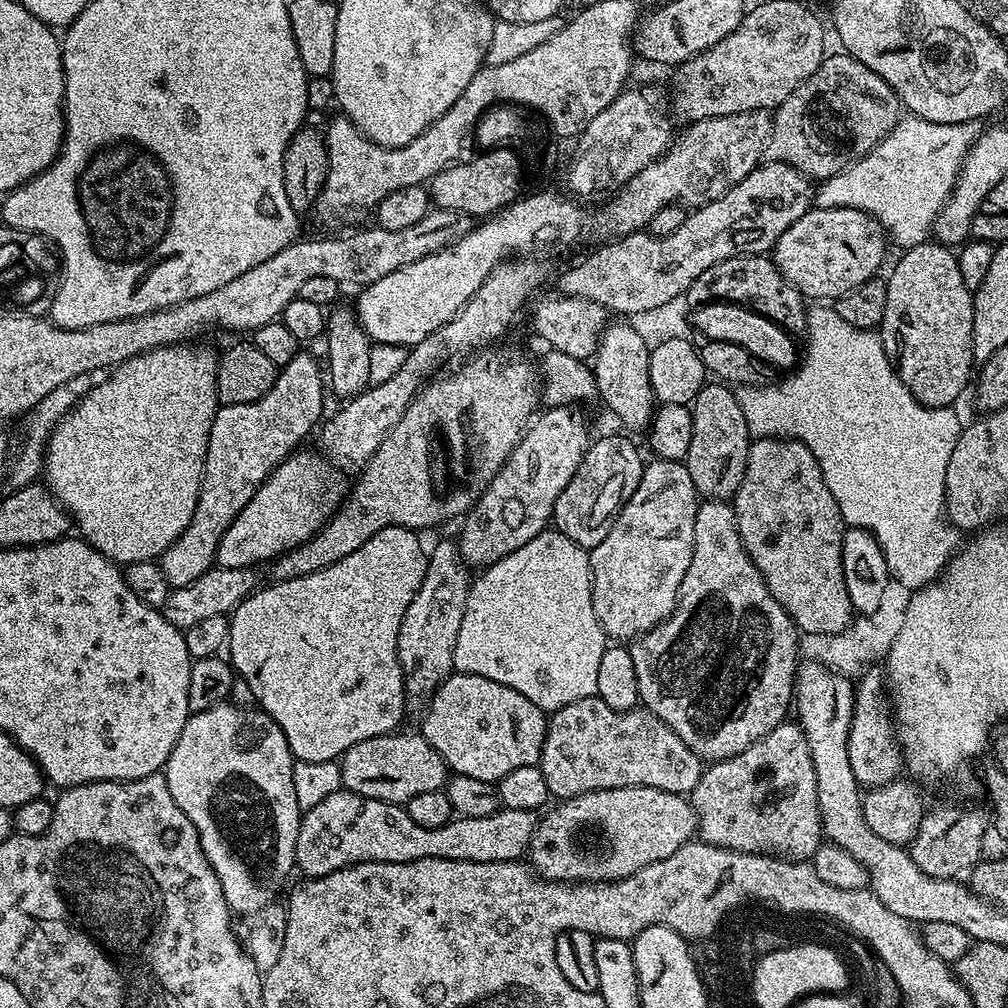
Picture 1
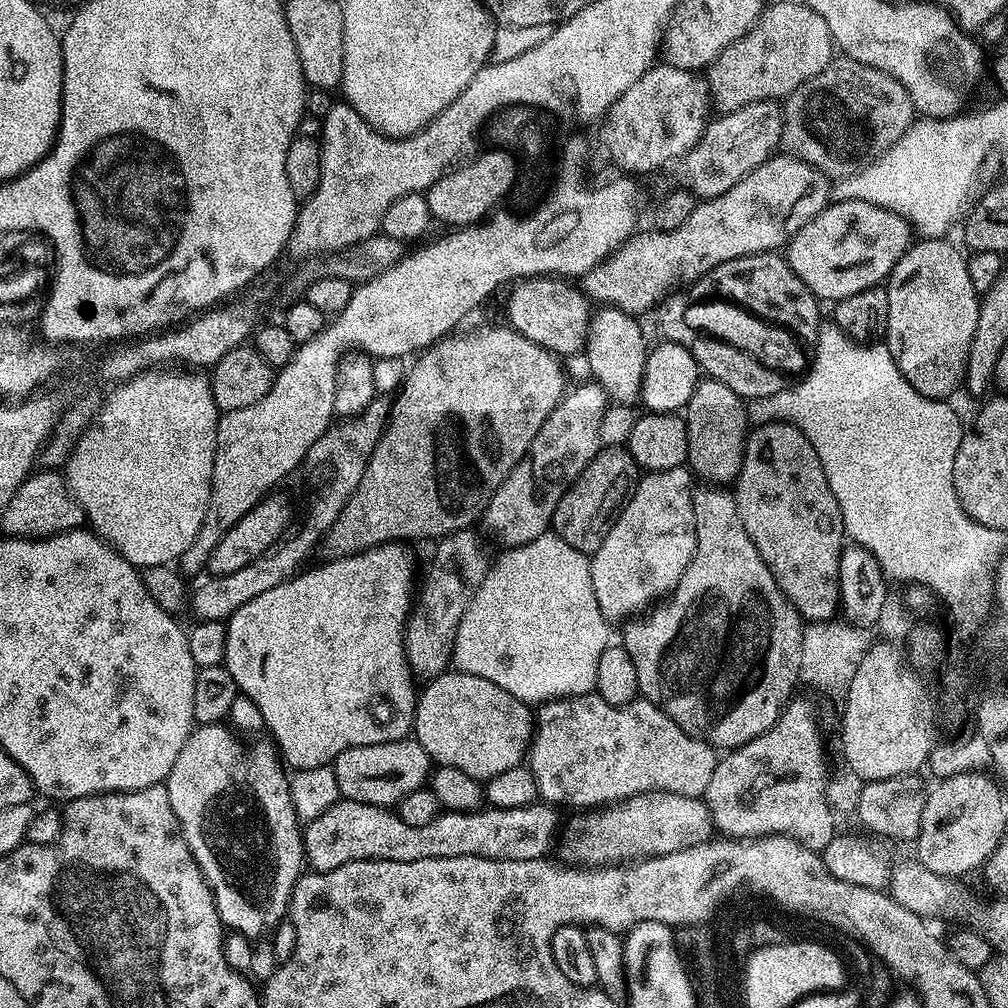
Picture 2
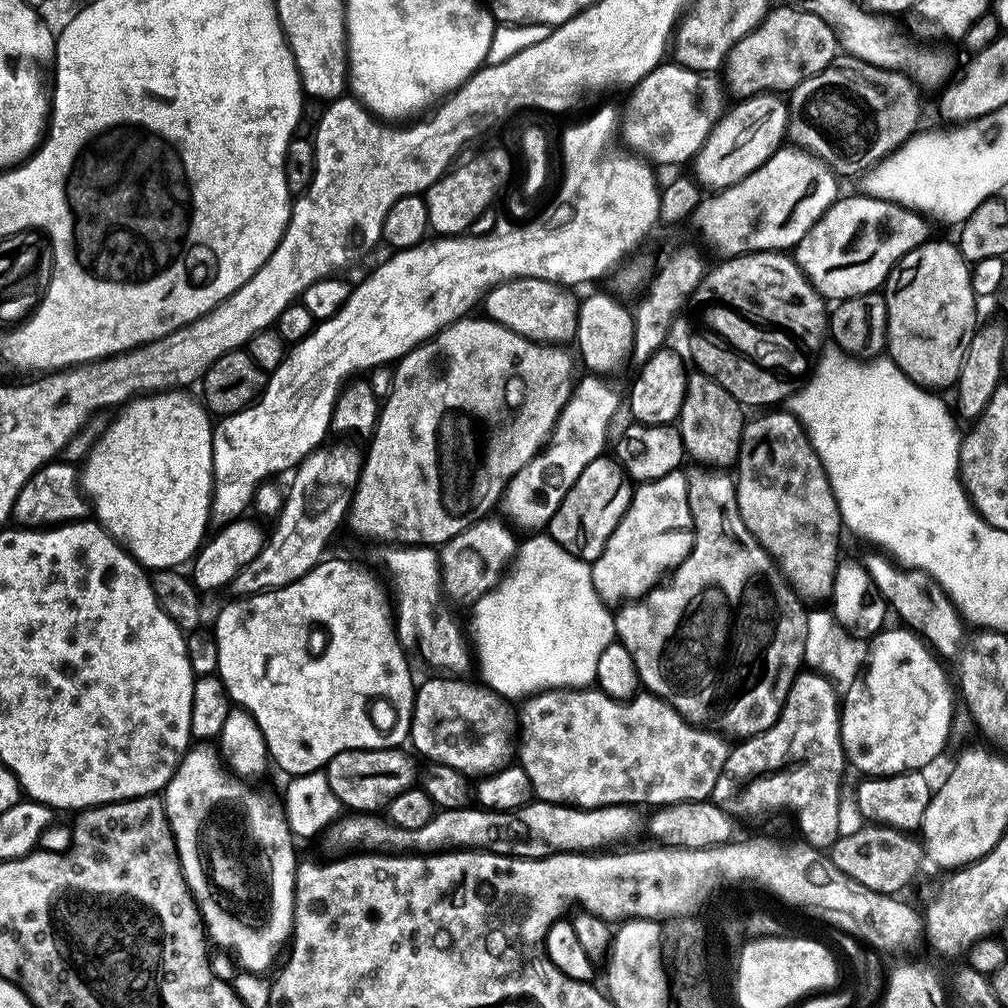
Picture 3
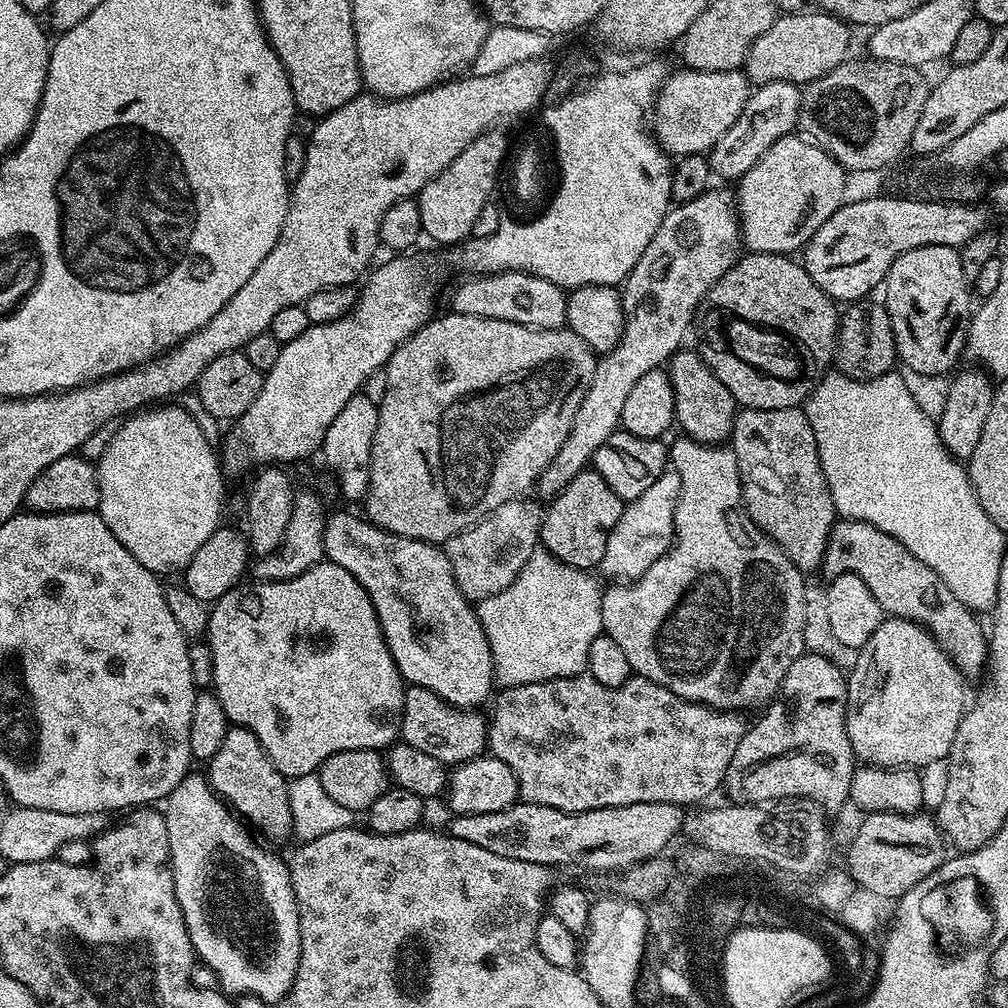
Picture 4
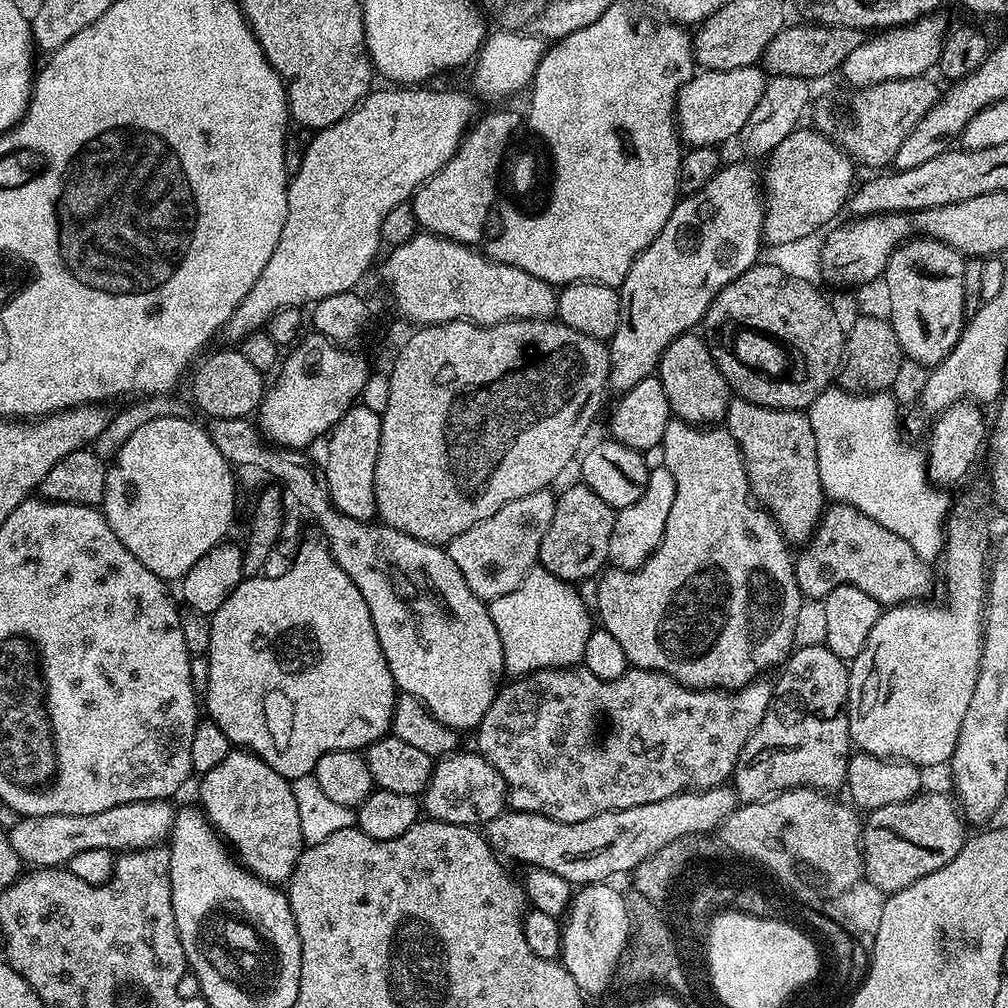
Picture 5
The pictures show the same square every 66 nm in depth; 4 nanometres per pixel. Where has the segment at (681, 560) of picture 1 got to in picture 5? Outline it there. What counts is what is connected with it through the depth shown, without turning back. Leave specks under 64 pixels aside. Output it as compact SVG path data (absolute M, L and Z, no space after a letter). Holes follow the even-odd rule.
M663 466L653 467L638 502L617 511L608 547L608 559L615 567L629 570L641 568L652 557L662 542L666 518L670 518L670 506L674 506L675 489L676 483L670 470Z

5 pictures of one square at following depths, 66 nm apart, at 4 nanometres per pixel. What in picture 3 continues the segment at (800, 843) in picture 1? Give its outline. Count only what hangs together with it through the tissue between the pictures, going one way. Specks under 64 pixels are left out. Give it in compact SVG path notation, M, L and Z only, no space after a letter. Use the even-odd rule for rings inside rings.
M801 670L796 673L792 685L788 690L788 697L782 706L775 722L767 728L765 732L759 732L757 736L750 736L739 741L740 744L731 749L726 758L726 762L722 766L722 774L718 774L718 782L714 782L714 790L710 797L713 804L718 805L721 810L727 812L733 818L739 816L760 816L763 812L793 812L796 815L796 824L800 827L800 832L805 841L811 844L813 848L821 850L831 849L832 843L836 841L836 837L841 835L840 828L840 779L844 776L844 768L846 769L846 761L844 758L844 747L840 741L840 710L842 704L838 699L838 693L833 684L824 676L811 670Z

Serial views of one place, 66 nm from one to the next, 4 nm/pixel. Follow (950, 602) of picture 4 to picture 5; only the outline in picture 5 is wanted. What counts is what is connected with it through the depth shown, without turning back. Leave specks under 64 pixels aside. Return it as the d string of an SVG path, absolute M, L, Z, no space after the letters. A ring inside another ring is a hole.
M829 503L808 543L795 553L796 581L801 597L823 600L838 586L853 584L882 606L920 602L932 588L929 561L914 554L906 538L878 526L874 518L849 504Z

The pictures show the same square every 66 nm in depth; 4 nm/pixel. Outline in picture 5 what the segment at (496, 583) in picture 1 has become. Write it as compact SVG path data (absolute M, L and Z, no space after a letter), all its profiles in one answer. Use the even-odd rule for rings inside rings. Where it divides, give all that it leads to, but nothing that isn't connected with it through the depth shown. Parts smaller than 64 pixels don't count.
M541 566L531 568L517 590L499 596L489 603L489 612L502 641L505 671L512 676L528 675L544 668L573 667L584 658L586 641L594 624L590 622L590 610L577 589L569 581L557 578Z

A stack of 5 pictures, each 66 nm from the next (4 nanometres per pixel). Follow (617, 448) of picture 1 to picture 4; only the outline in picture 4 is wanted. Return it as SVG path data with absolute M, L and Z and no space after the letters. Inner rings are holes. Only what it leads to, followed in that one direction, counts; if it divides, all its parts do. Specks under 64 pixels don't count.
M585 470L578 473L549 504L551 506L545 509L540 523L540 541L543 549L571 567L592 570L599 566L602 554L606 554L610 530L614 530L618 518L624 512L625 501L620 500L618 494L610 490L610 486L606 486L606 480L600 474L594 470Z

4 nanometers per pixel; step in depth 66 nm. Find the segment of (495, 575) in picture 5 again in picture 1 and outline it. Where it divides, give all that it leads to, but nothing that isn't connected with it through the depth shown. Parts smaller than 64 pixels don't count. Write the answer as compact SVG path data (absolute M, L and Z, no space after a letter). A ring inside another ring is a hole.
M448 540L442 541L433 552L431 549L427 553L427 558L422 586L418 586L414 602L406 606L406 614L398 630L396 653L404 675L404 695L408 698L430 698L441 682L452 675L455 642L458 640L470 585L470 569L460 557L460 549L453 541L452 544Z

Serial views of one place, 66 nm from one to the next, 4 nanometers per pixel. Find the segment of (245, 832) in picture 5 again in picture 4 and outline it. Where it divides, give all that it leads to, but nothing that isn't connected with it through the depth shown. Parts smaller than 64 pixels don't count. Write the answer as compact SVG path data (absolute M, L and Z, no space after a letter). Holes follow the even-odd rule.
M229 727L226 738L222 738L222 746L218 746L218 754L207 761L206 768L206 779L213 792L265 841L284 840L293 835L289 781L276 769L274 762L270 762L266 750L262 750L262 742L258 742L251 730Z

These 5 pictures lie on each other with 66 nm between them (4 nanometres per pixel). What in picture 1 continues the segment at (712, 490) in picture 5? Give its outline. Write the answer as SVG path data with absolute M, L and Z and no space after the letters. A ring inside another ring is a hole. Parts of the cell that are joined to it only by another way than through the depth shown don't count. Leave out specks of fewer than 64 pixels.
M705 499L697 507L694 518L694 546L692 547L692 557L690 566L686 570L686 578L682 578L680 596L676 600L676 608L658 626L654 626L649 632L636 637L631 641L630 651L634 658L634 674L638 678L638 694L640 704L654 713L690 750L695 756L699 756L701 761L715 762L718 760L729 760L734 754L742 754L754 742L758 742L770 730L774 730L779 724L785 723L787 714L790 712L790 705L794 700L794 689L796 686L796 673L798 671L798 629L790 614L782 610L778 598L770 594L762 574L754 566L750 554L740 537L740 531L736 529L736 510L731 503L722 500Z

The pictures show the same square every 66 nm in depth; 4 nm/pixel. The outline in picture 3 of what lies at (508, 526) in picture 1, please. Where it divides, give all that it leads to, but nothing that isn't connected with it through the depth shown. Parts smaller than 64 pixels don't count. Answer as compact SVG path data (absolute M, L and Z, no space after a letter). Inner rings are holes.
M588 374L585 377L585 380L575 381L572 396L558 414L548 443L504 487L498 508L499 511L504 511L503 519L513 529L547 529L558 506L562 506L562 498L566 498L566 490L570 490L570 486L578 482L578 474L582 474L582 470L586 470L590 462L605 455L604 443L608 440L608 427L611 426L616 411L622 408L622 396L604 381L606 379L603 375Z

